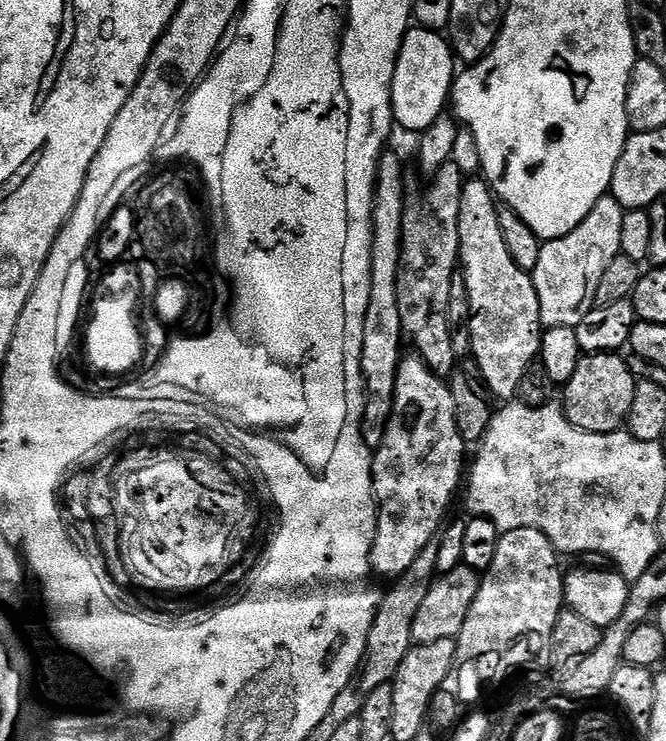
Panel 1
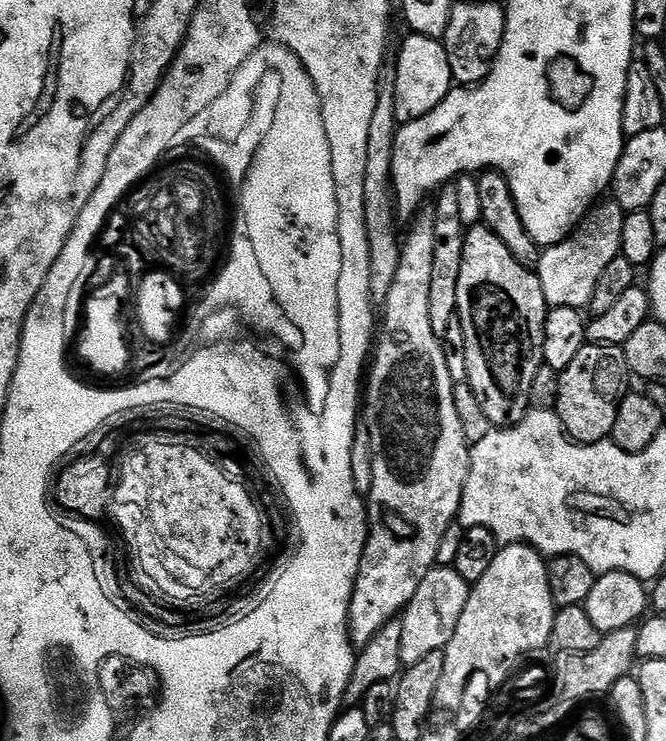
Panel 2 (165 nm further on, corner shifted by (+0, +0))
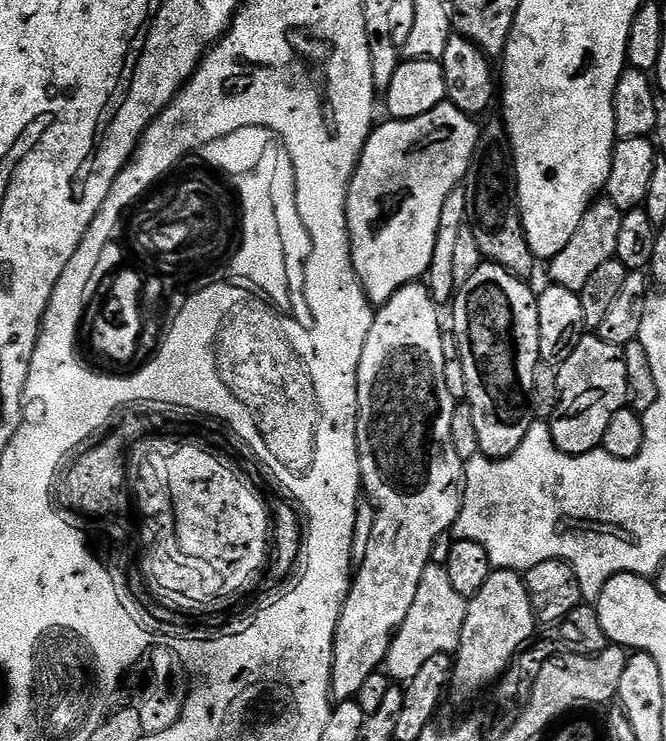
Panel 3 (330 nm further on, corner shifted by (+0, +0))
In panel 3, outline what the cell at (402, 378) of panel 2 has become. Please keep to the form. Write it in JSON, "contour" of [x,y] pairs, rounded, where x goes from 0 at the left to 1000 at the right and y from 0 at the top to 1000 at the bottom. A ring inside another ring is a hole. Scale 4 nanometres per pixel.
{"contour":[[[626,381],[623,383],[611,383],[604,386],[604,391],[598,391],[578,410],[569,412],[563,417],[559,428],[559,439],[556,440],[556,451],[550,451],[550,467],[544,467],[544,483],[538,489],[538,559],[541,563],[535,567],[535,595],[538,596],[538,613],[541,614],[541,645],[544,649],[545,663],[550,665],[551,673],[557,675],[562,688],[565,690],[565,698],[562,699],[562,721],[556,721],[556,737],[550,742],[550,754],[544,758],[544,764],[533,768],[532,781],[529,792],[523,796],[523,804],[517,808],[517,815],[511,819],[511,838],[505,846],[505,860],[502,861],[502,872],[498,873],[498,942],[500,946],[509,947],[514,945],[526,945],[533,942],[538,937],[538,931],[544,931],[544,926],[550,920],[550,915],[556,915],[556,910],[572,906],[574,897],[581,892],[583,879],[589,870],[589,860],[593,858],[595,852],[604,845],[604,839],[610,834],[610,829],[616,829],[616,818],[622,818],[622,802],[628,802],[628,785],[634,785],[634,775],[640,769],[643,761],[650,760],[649,745],[655,740],[658,726],[668,722],[683,709],[685,700],[694,683],[697,667],[695,657],[698,652],[698,622],[688,618],[688,607],[682,607],[682,596],[679,595],[679,582],[676,580],[676,570],[682,570],[682,553],[688,544],[686,536],[676,532],[676,521],[670,521],[670,489],[673,480],[670,474],[667,475],[667,459],[661,455],[661,426],[658,422],[658,412],[649,402],[649,393],[643,390],[641,382]]]}

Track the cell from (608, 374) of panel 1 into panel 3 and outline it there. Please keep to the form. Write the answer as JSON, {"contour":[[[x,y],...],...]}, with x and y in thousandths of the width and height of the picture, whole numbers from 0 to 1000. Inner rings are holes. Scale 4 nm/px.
{"contour":[[[880,451],[868,462],[862,478],[856,478],[838,498],[841,545],[826,567],[829,595],[857,615],[893,610],[907,598],[916,564],[922,564],[922,559],[938,551],[946,540],[937,470],[910,462],[898,451]]]}

